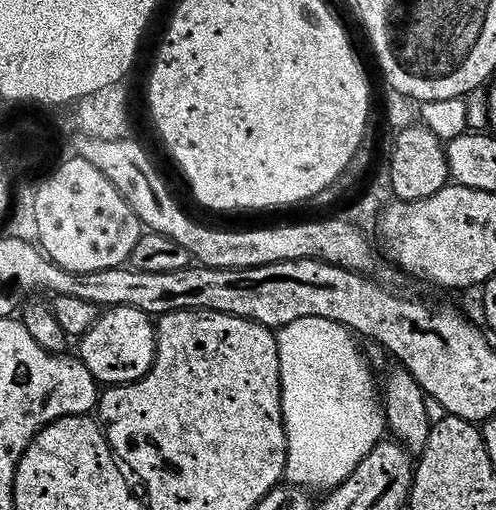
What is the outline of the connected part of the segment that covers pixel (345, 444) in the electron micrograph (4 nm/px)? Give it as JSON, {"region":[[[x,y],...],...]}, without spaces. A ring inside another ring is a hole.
{"region":[[[307,317],[278,329],[276,335],[280,354],[281,407],[288,440],[284,481],[297,488],[305,486],[322,494],[330,494],[355,474],[361,462],[372,454],[389,432],[384,385],[380,379],[377,380],[370,360],[357,342],[358,337],[374,341],[375,334],[365,334],[361,328],[353,332],[341,322]]]}

